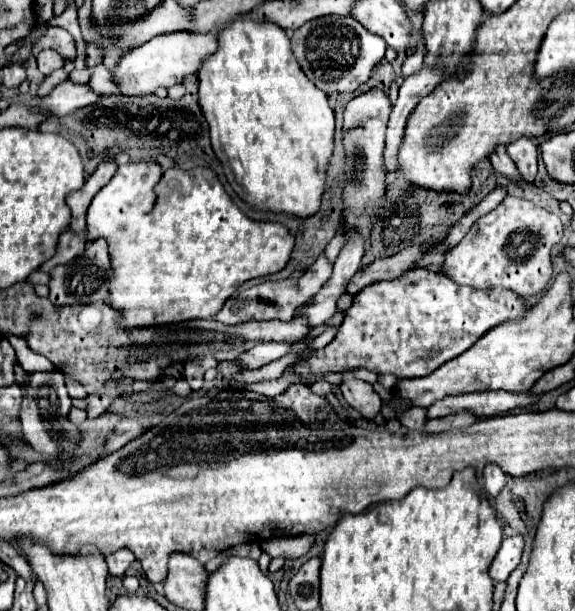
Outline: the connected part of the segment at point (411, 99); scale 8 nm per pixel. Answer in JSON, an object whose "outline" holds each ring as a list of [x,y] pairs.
{"outline":[[[426,65],[422,67],[420,73],[404,79],[398,101],[392,107],[388,131],[386,131],[386,147],[384,147],[384,171],[386,173],[398,171],[398,149],[402,145],[404,127],[406,127],[410,113],[416,109],[420,99],[430,95],[434,91],[434,87],[442,81],[444,81],[442,71],[426,67]]]}

